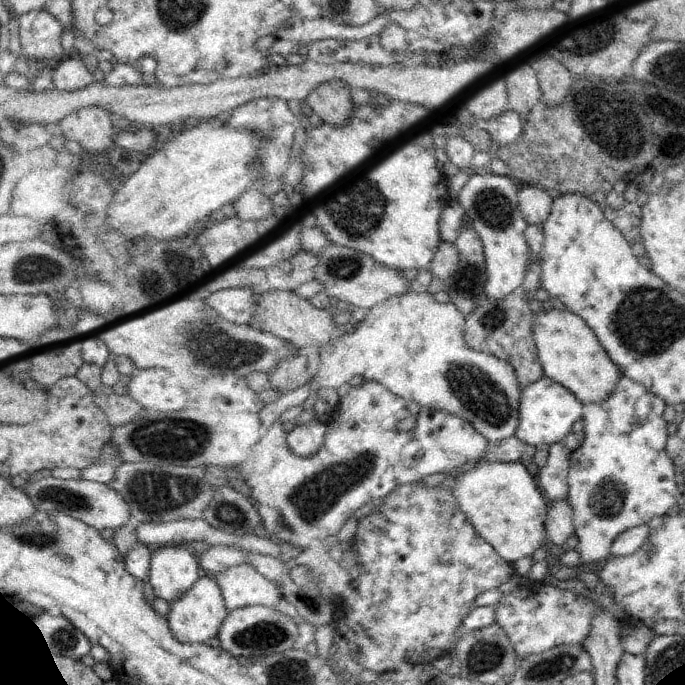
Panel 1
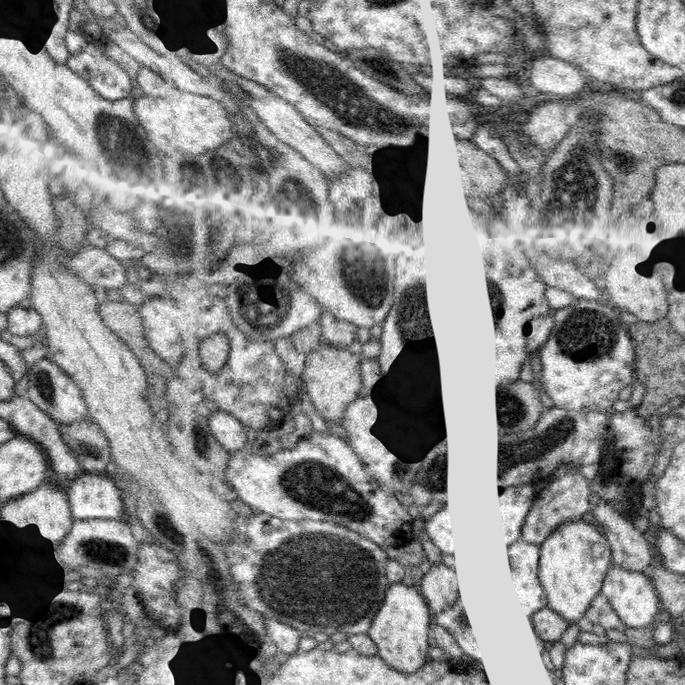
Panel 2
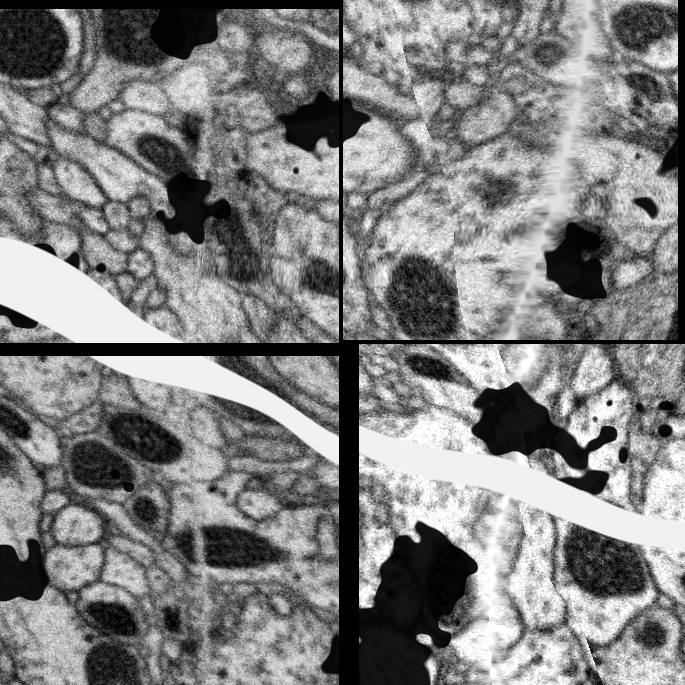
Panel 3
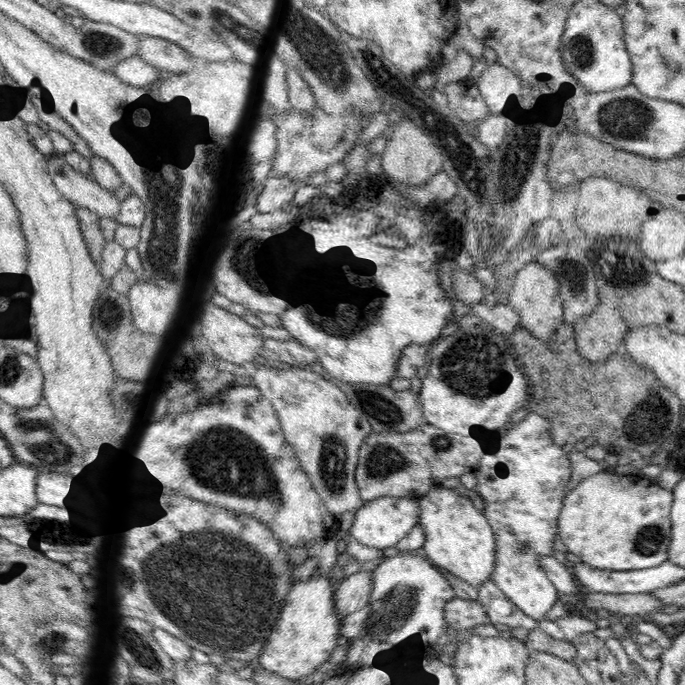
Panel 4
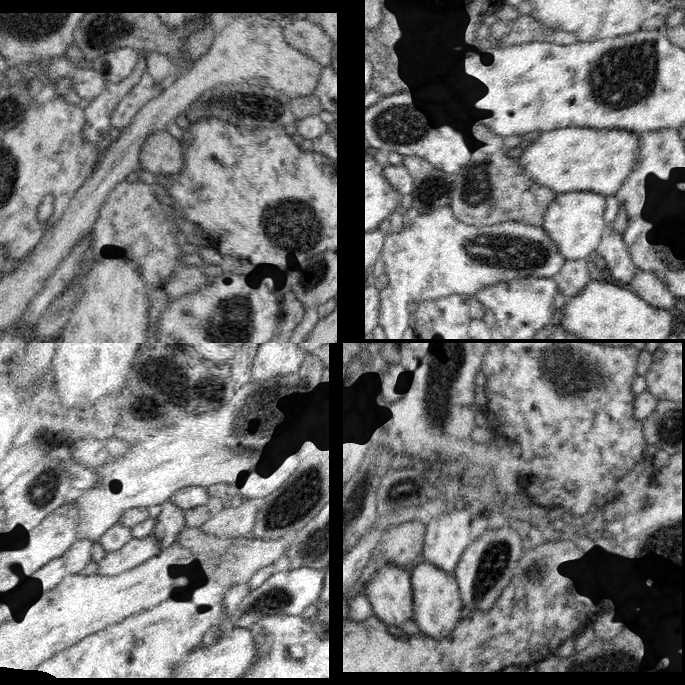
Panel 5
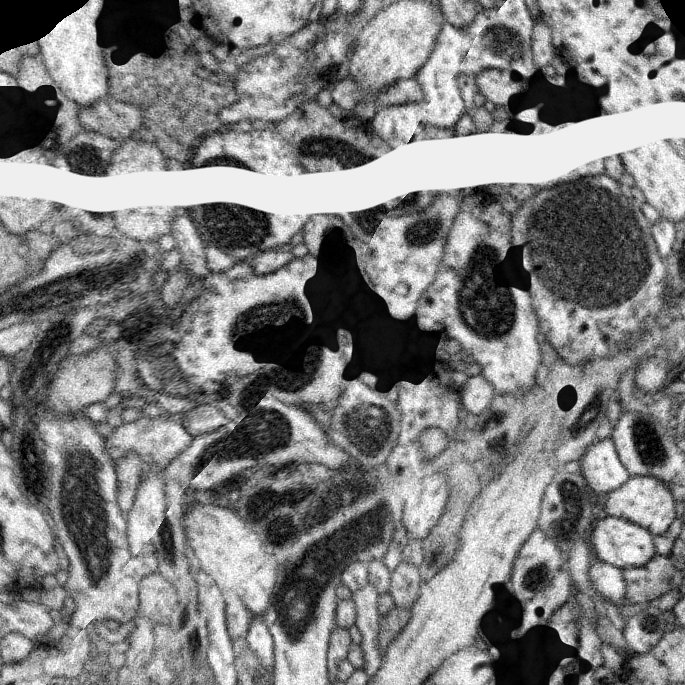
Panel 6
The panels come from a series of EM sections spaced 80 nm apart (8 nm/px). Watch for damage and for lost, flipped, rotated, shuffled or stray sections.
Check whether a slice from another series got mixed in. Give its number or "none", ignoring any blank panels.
none

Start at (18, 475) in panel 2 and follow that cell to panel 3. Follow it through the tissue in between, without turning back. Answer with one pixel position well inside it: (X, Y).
(75, 525)

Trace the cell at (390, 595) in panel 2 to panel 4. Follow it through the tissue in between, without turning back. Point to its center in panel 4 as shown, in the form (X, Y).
(304, 645)

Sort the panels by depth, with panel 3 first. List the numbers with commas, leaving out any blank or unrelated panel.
3, 1, 5, 4, 6, 2

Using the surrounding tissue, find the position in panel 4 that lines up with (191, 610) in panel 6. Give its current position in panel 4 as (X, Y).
(220, 26)

